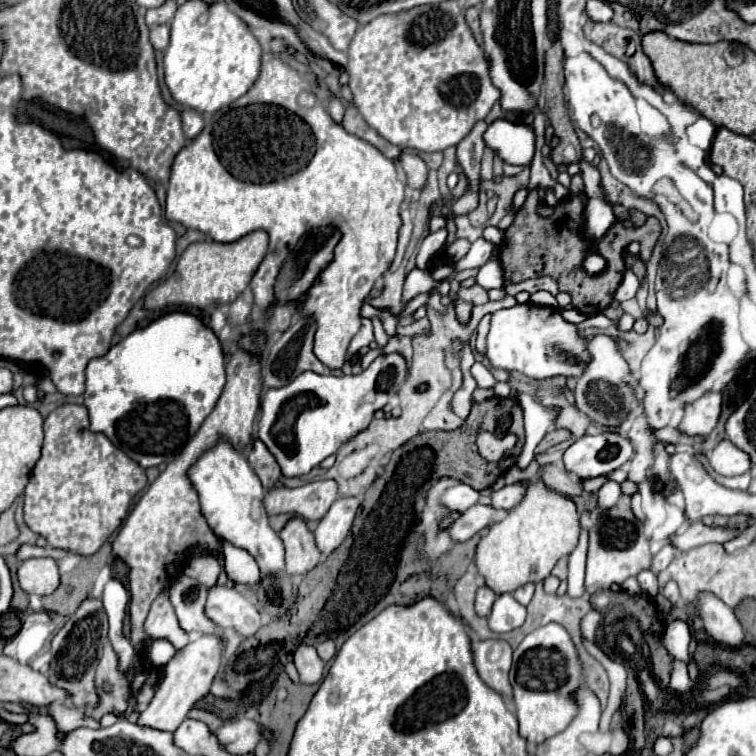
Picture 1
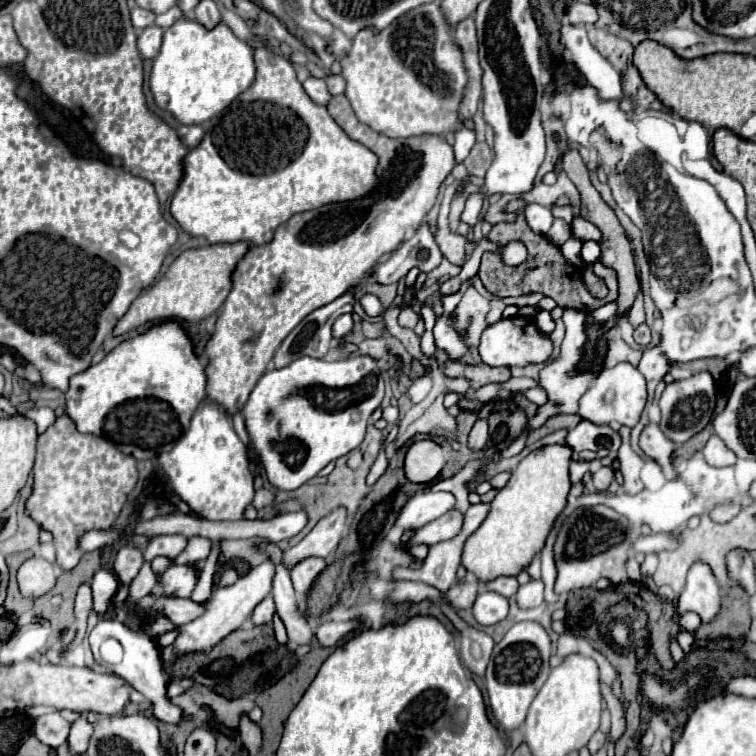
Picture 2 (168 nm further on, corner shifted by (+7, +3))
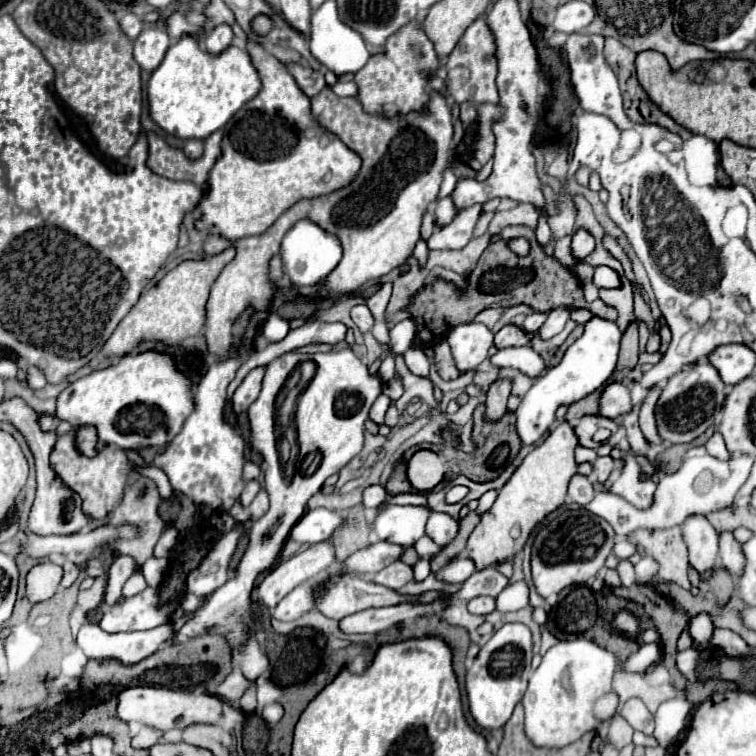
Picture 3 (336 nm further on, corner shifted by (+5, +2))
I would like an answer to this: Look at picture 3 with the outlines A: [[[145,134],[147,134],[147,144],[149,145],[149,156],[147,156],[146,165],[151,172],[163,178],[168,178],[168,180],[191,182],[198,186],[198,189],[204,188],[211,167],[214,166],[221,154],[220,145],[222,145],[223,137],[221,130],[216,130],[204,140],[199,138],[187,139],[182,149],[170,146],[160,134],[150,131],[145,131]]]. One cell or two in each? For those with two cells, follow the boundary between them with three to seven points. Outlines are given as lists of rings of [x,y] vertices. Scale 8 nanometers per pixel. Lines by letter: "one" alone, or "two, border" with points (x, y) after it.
A: two, border (203, 140), (203, 149), (196, 158), (188, 157), (182, 149)

